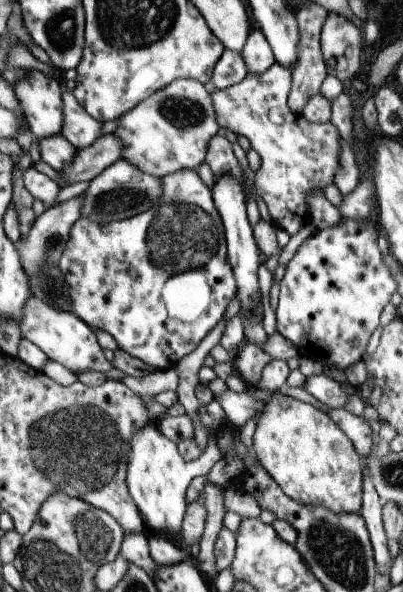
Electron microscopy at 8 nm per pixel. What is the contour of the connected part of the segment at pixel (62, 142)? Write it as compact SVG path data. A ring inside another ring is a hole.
M60 134L33 140L37 143L39 160L56 172L62 172L64 164L74 158L74 146Z

